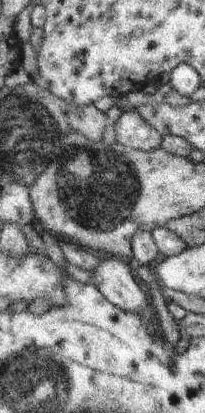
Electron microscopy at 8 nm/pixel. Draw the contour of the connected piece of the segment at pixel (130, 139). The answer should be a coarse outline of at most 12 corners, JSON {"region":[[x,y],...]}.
{"region":[[136,112],[112,124],[115,142],[133,150],[159,147],[161,134]]}

